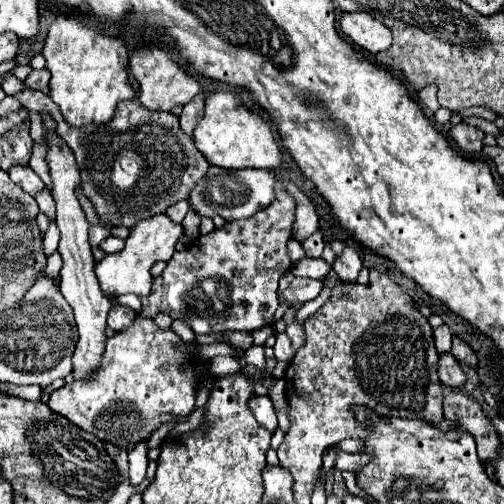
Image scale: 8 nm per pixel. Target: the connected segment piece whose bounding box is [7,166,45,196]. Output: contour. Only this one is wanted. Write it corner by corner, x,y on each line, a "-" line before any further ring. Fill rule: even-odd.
11,166
7,172
9,172
11,180
13,180
19,188
23,188
27,194
31,194
31,196
35,196
37,192
41,192
41,190
45,188
43,180
41,180
31,168
25,168
25,166

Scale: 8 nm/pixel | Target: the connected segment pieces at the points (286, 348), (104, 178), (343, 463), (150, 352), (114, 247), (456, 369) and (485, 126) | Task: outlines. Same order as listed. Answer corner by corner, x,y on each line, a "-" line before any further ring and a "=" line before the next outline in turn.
279,334
277,336
277,344
275,344
275,358
281,362
291,362
295,356
295,350
291,346
291,340
287,338
287,334
=
27,88
19,94
15,94
15,98
21,102
23,108
27,108
31,112
39,112
39,114
49,114
55,120
55,124
57,124
55,132
67,142
67,146
75,154
77,166
81,170
83,194
91,200
97,216
105,224
133,228
137,222
165,212
171,204
185,200
191,192
191,186
195,186
209,168
209,162
205,160
205,156
195,148
193,136
183,134
183,130
179,128
179,118
173,112
145,108
137,96
133,100
119,102
115,108
113,120
109,120
105,124
87,124
81,128
67,124
65,118
61,116
57,104
43,92
35,92
35,90
=
339,452
337,454
337,462
335,462
335,468
337,470
351,470
351,472
357,472
359,468
363,468
365,464
369,464
371,456
369,454
347,454
347,452
=
139,318
127,332
119,332
107,340
103,364
93,376
93,380
73,380
71,384
65,384
63,388
55,390
49,396
49,408
55,414
61,414
75,426
79,426
85,432
95,434
103,442
111,442
117,446
137,444
139,440
147,438
153,430
159,426
173,422
181,416
189,416
195,406
195,376
193,366
189,364
195,356
191,352
179,352
173,344
181,342
179,336
171,330
159,330
157,324
151,318
=
109,236
99,246
101,246
101,250
105,254
113,254
113,252
121,252
123,250
123,240
121,238
115,238
115,236
=
443,354
439,358
439,380
445,386
461,388
465,384
465,380
467,380
467,374
461,370
459,362
451,354
=
470,116
463,120
464,123
476,126
481,129
485,134
491,134
495,138
499,135
500,130
493,122
487,121
479,116

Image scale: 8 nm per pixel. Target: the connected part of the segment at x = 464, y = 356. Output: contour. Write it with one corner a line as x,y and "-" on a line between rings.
453,338
453,348
451,348
451,354
461,362
461,364
467,364
467,366
477,366
477,356
475,352
461,340
461,338

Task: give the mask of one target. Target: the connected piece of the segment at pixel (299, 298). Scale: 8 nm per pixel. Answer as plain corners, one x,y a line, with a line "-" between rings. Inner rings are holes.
295,278
295,280
291,282
291,286
279,294
279,300
283,298
283,300
287,300
291,306
295,306
295,304
305,304
305,302
317,298
319,292
321,292
321,288
323,288
323,280

